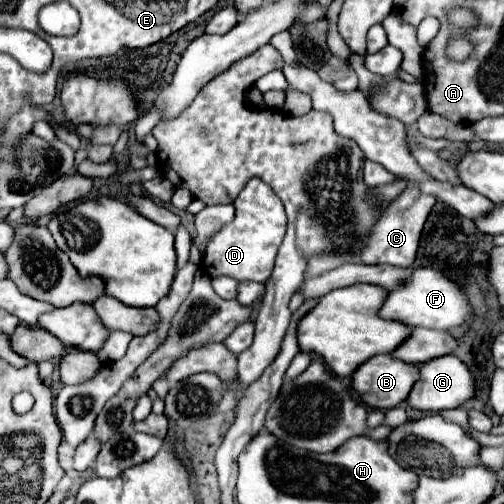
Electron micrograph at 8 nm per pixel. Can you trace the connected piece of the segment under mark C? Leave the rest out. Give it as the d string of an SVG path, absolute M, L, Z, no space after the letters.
M405 188L381 214L379 222L375 224L371 238L367 240L367 248L361 254L363 264L391 264L397 268L411 268L417 256L421 232L425 220L435 204L433 196L419 192L417 188Z

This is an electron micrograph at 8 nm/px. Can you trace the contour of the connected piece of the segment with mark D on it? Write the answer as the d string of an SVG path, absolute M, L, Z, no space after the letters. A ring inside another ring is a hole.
M251 178L233 206L235 220L211 238L201 262L201 270L207 272L207 276L211 278L223 274L235 280L253 280L265 284L273 272L277 250L287 232L287 216L283 204L265 182L261 182L259 178Z

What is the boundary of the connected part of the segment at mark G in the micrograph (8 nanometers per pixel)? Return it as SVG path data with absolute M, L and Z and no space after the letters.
M453 354L437 356L435 360L427 360L427 364L419 366L419 380L415 382L415 388L411 388L411 396L407 396L405 404L423 412L439 412L447 408L457 408L465 400L473 398L475 386L473 376L467 370L467 366Z

